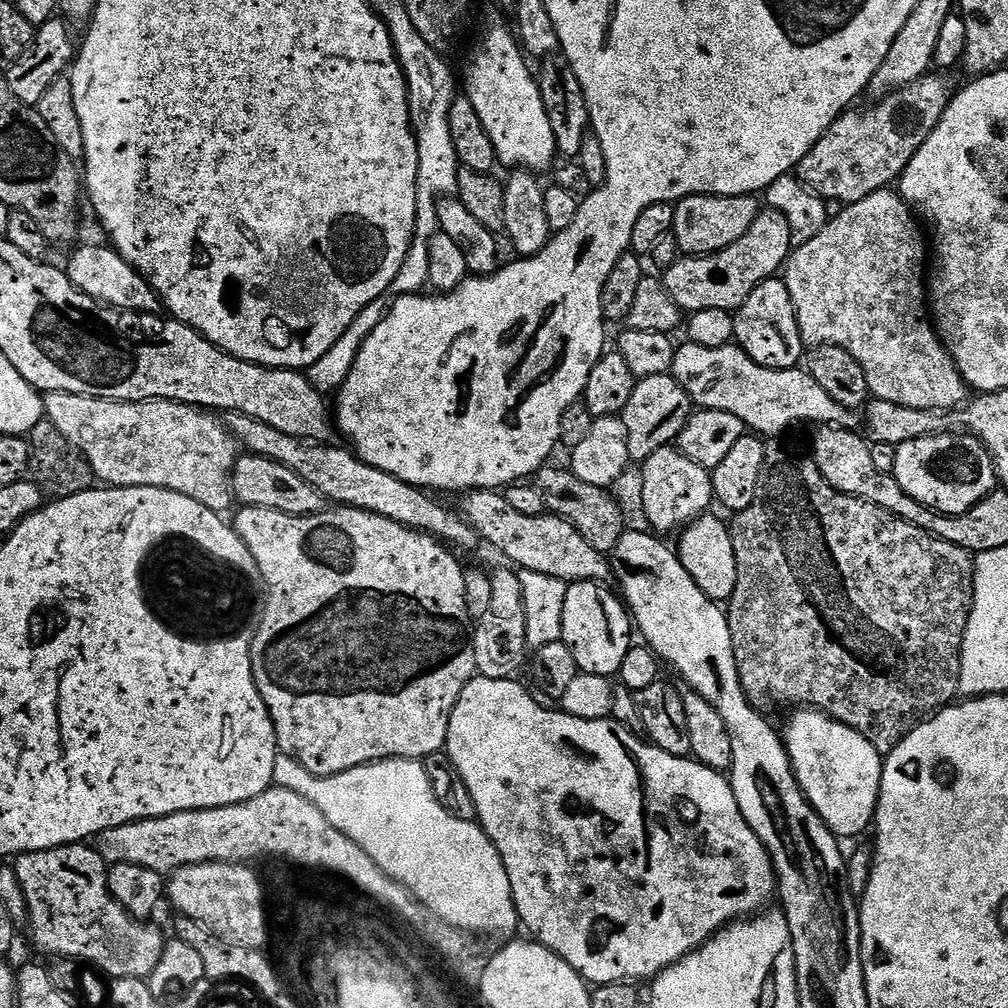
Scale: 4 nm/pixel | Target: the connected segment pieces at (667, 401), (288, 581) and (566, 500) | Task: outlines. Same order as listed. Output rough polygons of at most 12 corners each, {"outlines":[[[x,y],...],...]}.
{"outlines":[[[670,374],[637,380],[629,461],[669,447],[694,405]],[[343,506],[241,507],[252,673],[315,776],[445,751],[465,565]],[[571,467],[534,477],[548,512],[610,554],[626,531],[605,489]]]}

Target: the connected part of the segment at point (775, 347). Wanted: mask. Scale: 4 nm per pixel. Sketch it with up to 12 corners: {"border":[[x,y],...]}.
{"border":[[783,278],[735,309],[735,343],[758,366],[795,368],[806,345]]}

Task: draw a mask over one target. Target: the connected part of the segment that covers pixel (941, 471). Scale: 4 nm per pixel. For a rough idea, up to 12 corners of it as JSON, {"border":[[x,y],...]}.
{"border":[[963,430],[896,445],[892,475],[947,516],[997,491],[988,447]]}

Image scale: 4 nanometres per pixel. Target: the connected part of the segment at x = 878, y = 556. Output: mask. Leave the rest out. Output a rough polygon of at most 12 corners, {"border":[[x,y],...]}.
{"border":[[765,443],[748,701],[881,754],[960,691],[973,553]]}

